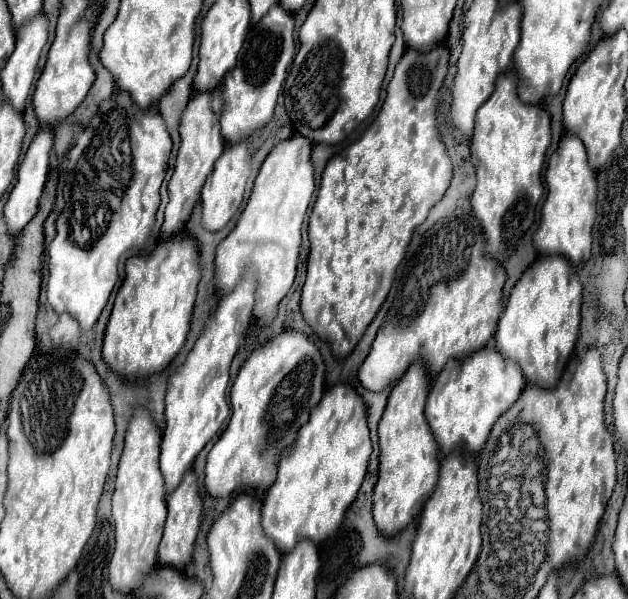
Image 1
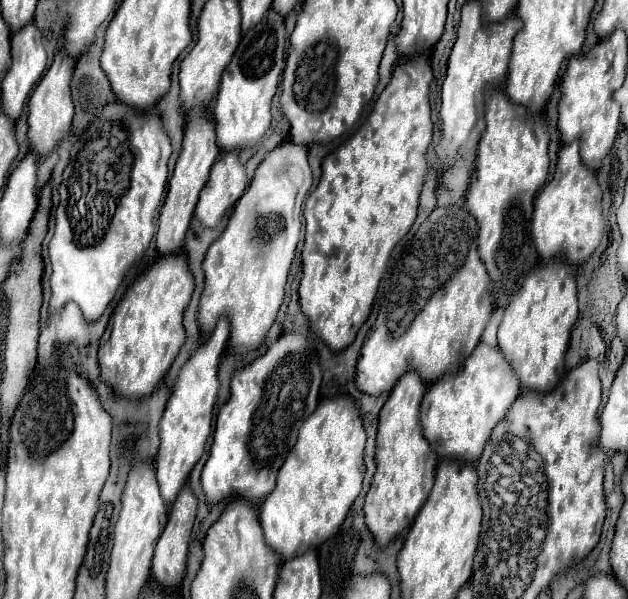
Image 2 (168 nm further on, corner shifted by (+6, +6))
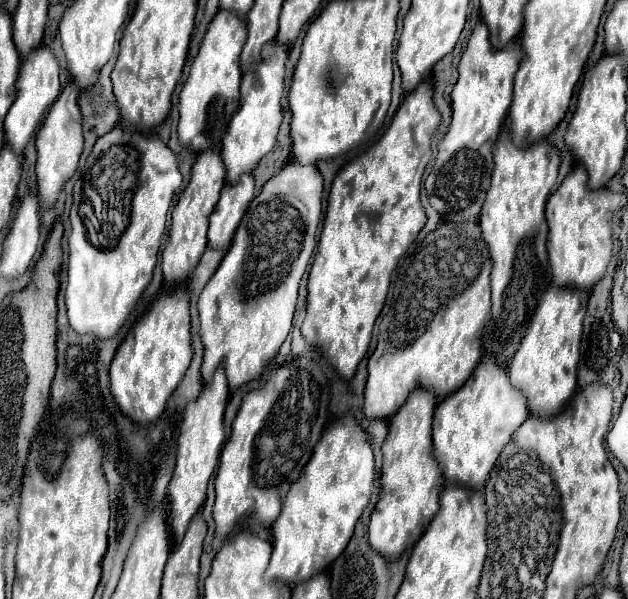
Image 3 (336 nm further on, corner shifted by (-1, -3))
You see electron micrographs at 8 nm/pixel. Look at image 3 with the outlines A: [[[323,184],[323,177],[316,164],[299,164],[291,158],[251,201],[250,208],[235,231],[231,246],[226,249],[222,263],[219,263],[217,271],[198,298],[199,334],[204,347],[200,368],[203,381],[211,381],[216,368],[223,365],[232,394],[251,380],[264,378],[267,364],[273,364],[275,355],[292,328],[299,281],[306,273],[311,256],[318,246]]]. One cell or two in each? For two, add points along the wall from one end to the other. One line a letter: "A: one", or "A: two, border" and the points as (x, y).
A: one

